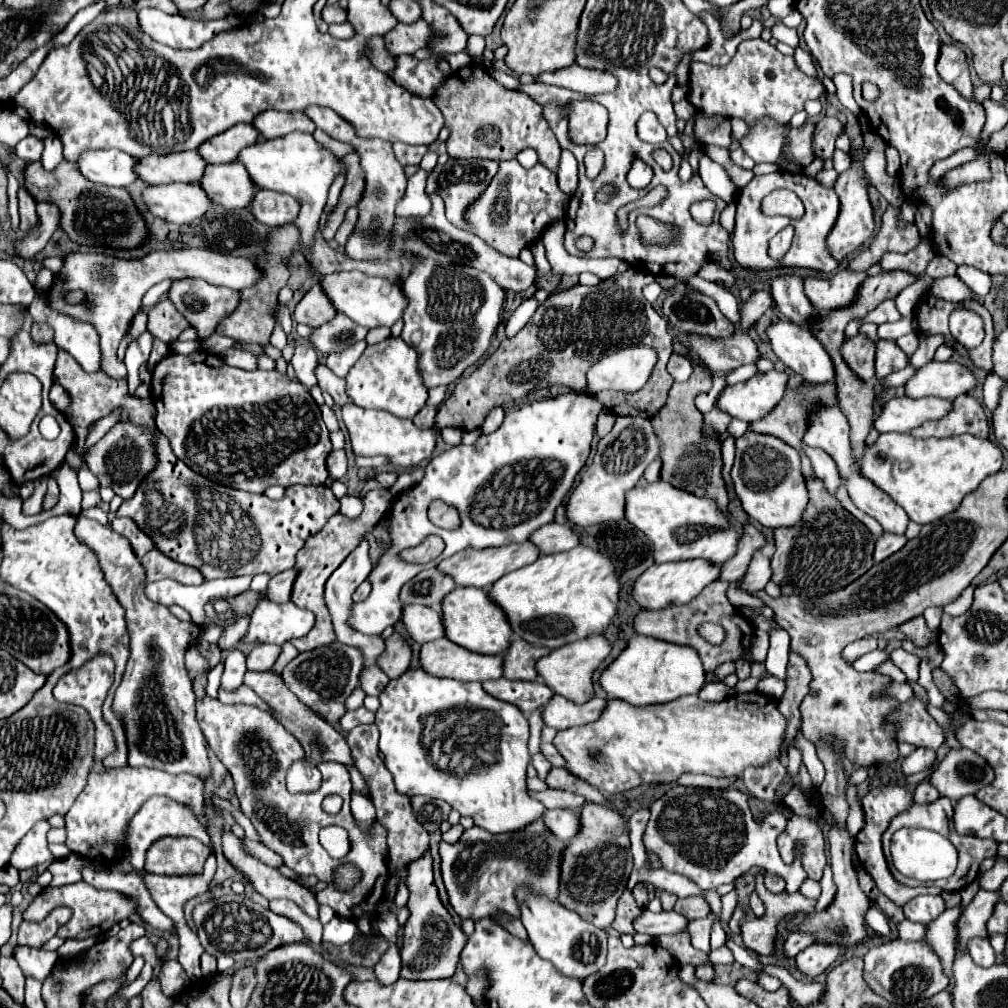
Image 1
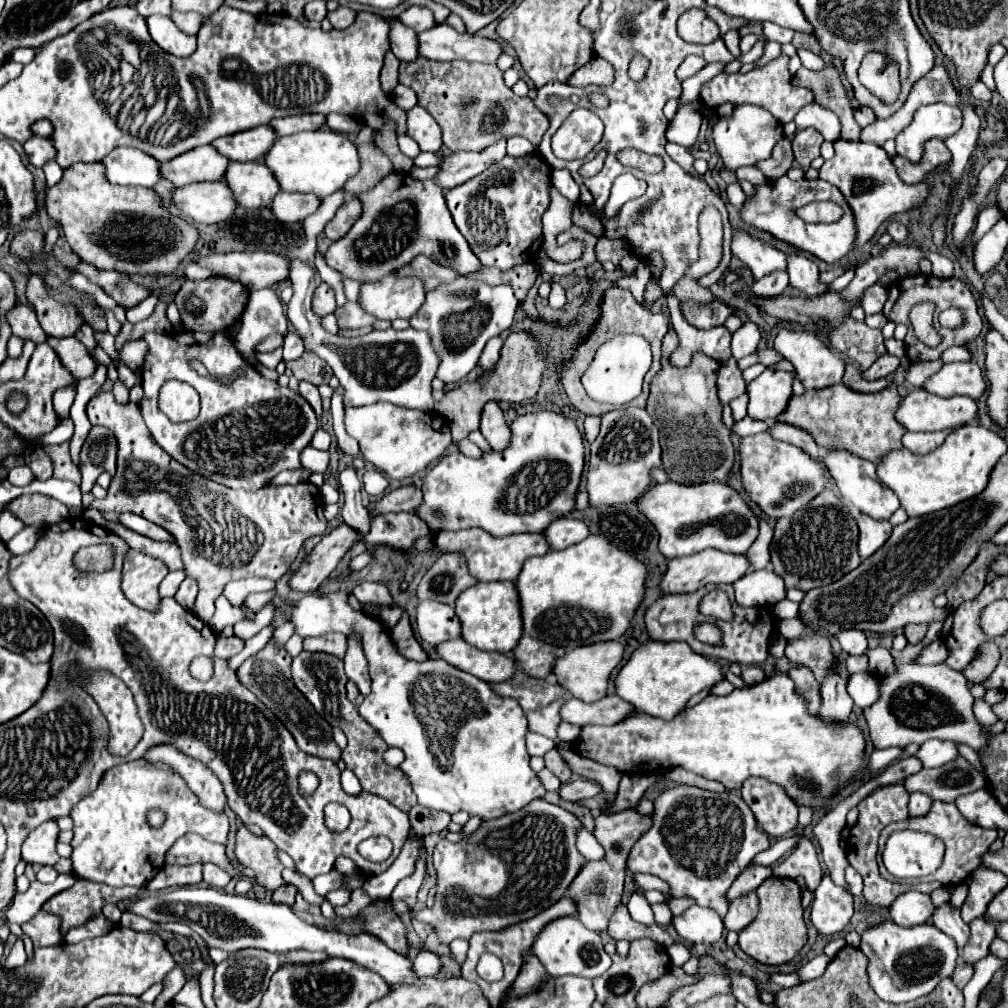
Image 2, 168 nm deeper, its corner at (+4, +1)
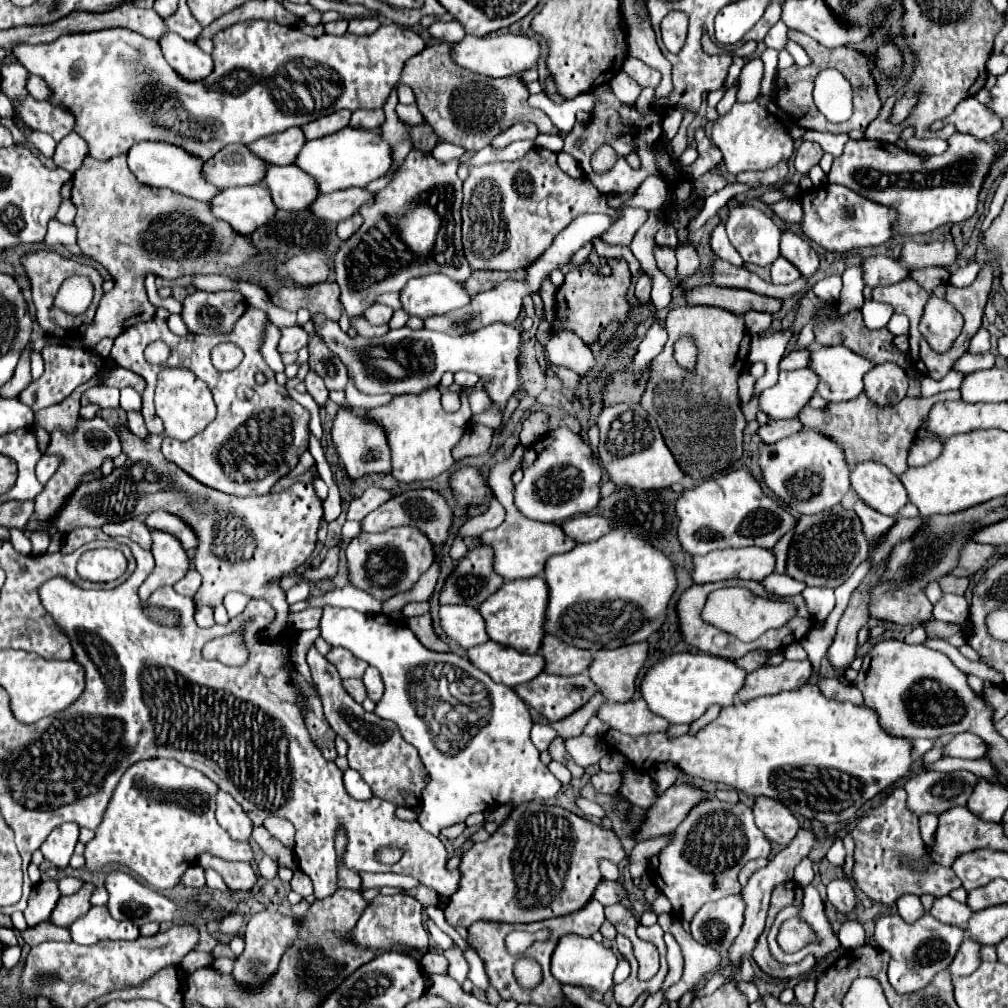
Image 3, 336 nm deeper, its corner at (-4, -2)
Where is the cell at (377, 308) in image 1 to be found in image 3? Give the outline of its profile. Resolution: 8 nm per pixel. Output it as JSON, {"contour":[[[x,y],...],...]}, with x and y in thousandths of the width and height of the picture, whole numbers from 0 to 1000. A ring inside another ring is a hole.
{"contour":[[[438,271],[407,277],[397,289],[399,309],[417,316],[440,313],[446,307],[460,305],[464,297],[466,293],[456,285],[456,281]]]}

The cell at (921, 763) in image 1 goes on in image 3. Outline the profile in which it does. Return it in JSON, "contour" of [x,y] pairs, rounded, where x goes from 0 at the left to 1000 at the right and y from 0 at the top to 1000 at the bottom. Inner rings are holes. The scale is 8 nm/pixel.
{"contour":[[[952,727],[944,731],[942,737],[937,739],[937,751],[950,751],[950,753],[972,753],[978,749],[978,739],[972,731],[964,727]]]}

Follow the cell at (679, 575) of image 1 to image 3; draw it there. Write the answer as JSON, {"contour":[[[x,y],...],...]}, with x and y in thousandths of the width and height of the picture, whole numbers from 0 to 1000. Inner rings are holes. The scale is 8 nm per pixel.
{"contour":[[[754,543],[714,545],[687,555],[687,576],[692,580],[726,572],[756,576],[766,566],[768,551]]]}

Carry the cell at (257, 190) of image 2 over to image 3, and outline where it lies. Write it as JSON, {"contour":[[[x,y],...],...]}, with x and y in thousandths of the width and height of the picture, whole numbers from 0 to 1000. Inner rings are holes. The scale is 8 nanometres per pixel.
{"contour":[[[266,164],[260,182],[262,186],[266,186],[270,199],[274,201],[274,207],[298,209],[304,207],[315,195],[312,178],[294,164],[284,164],[284,166]]]}

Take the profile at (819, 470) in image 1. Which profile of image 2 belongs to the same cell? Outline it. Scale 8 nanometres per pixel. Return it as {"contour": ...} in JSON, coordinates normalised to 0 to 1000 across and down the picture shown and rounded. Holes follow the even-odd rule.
{"contour":[[[768,417],[766,423],[764,423],[764,431],[770,437],[776,437],[776,438],[788,440],[792,444],[798,444],[804,452],[808,452],[810,456],[813,456],[812,442],[810,442],[810,438],[806,437],[806,433],[800,427],[796,427],[792,423],[786,423],[786,421],[780,421],[780,419],[774,419],[774,417]]]}

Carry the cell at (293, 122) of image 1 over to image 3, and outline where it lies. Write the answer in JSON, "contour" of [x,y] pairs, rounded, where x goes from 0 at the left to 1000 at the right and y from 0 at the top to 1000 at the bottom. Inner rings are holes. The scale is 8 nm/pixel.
{"contour":[[[333,110],[325,116],[319,116],[319,118],[313,118],[310,122],[304,122],[302,126],[298,126],[302,130],[302,136],[308,140],[308,138],[315,138],[315,136],[321,136],[321,134],[327,134],[327,132],[333,132],[337,128],[341,128],[345,124],[345,118],[347,118],[347,110]]]}

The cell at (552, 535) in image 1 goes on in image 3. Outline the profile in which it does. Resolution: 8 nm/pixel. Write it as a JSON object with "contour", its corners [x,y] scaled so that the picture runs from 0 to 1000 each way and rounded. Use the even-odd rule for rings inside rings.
{"contour":[[[575,511],[560,517],[556,523],[571,539],[591,537],[605,527],[605,519],[595,511]]]}

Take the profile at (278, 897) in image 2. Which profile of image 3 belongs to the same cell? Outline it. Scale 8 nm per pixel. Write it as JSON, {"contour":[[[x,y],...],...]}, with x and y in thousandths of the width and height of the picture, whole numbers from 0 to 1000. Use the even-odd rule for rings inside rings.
{"contour":[[[294,864],[290,874],[288,874],[288,880],[292,886],[300,888],[300,890],[308,890],[310,888],[310,874],[306,872],[306,868],[302,868],[300,864]]]}

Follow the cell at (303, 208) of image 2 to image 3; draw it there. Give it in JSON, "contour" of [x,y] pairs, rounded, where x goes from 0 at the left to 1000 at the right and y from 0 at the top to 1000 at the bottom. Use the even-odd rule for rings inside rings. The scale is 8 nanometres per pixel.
{"contour":[[[349,186],[349,188],[317,193],[313,197],[313,201],[306,203],[306,209],[310,209],[310,213],[313,213],[317,217],[335,221],[335,219],[341,219],[347,213],[351,213],[359,203],[363,203],[367,199],[369,199],[369,193],[365,189],[361,189],[357,186]]]}

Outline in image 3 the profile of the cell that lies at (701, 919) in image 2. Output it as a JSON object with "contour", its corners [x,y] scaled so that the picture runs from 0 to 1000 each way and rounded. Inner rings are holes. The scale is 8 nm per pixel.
{"contour":[[[734,888],[718,890],[708,896],[700,896],[687,912],[687,930],[706,941],[722,941],[736,920],[738,894]]]}

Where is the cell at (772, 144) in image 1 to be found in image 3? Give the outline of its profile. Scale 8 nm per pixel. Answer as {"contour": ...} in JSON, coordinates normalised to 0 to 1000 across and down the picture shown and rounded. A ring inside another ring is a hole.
{"contour":[[[750,100],[728,102],[724,112],[712,116],[706,124],[706,142],[716,150],[718,164],[726,174],[738,170],[760,170],[772,160],[784,158],[788,150],[788,140],[782,134],[780,124]]]}

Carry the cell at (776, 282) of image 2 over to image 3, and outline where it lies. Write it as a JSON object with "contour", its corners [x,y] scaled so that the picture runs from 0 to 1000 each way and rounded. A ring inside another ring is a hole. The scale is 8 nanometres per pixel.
{"contour":[[[778,255],[770,257],[770,261],[766,261],[766,281],[768,283],[780,283],[780,281],[788,281],[794,275],[794,269],[780,259]]]}

